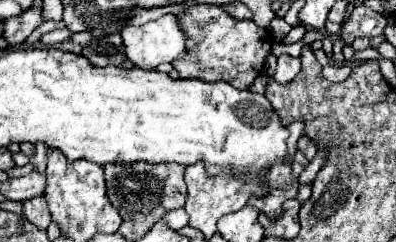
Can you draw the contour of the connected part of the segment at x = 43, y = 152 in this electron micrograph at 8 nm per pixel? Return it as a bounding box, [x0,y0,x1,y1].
[30,143,48,173]

